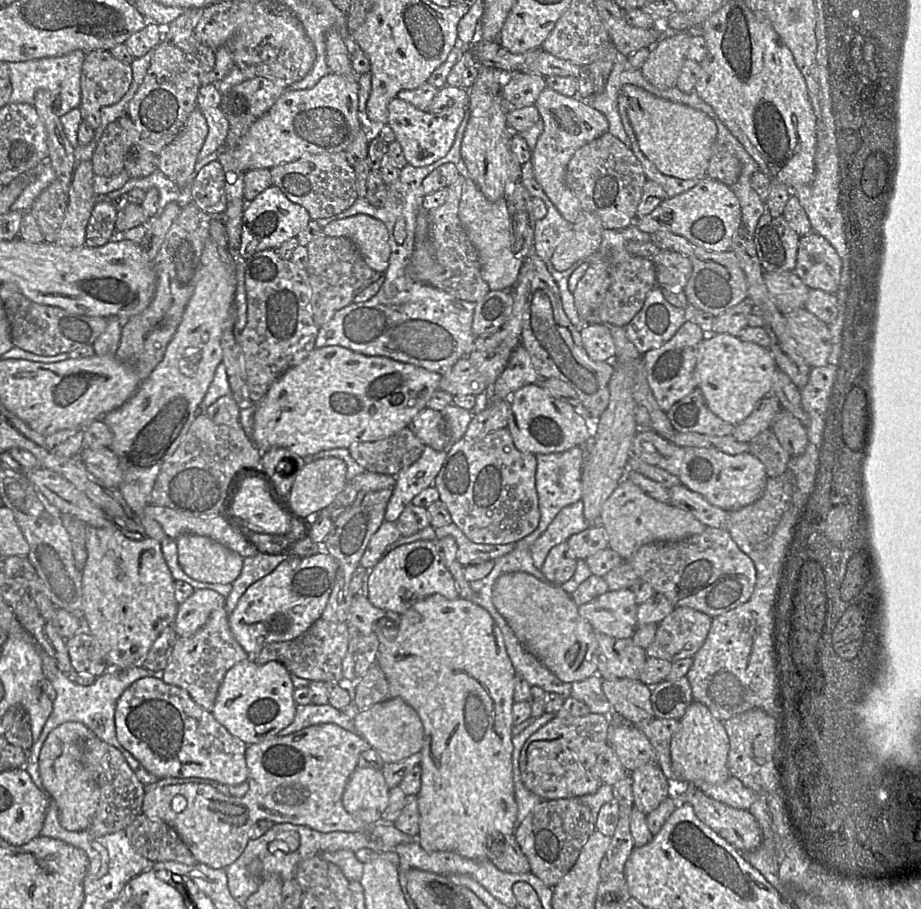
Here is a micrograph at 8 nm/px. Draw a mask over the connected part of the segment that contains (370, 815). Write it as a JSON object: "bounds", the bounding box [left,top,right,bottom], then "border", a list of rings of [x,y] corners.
{"bounds":[342,767,389,826],"border":[[[356,767],[342,794],[342,805],[353,818],[371,826],[381,821],[388,805],[388,798],[389,787],[385,782],[381,769]]]}

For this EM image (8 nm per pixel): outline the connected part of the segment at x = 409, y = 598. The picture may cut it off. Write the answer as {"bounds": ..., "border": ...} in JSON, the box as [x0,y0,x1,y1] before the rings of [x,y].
{"bounds":[365,539,459,615],"border":[[[437,539],[398,546],[384,554],[368,572],[365,595],[373,606],[381,610],[402,615],[418,601],[434,594],[448,600],[459,598],[455,581],[440,556]]]}

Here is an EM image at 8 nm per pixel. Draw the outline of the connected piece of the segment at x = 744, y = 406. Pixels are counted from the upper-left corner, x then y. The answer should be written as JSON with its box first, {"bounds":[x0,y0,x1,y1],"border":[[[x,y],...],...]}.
{"bounds":[695,333,776,425],"border":[[[726,333],[707,334],[698,350],[695,367],[697,388],[715,415],[737,425],[749,416],[760,399],[772,394],[776,369],[769,349]]]}

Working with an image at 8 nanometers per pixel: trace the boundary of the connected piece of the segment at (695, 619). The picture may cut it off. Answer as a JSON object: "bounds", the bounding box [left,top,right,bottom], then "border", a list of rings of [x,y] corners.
{"bounds":[646,607,712,663],"border":[[[676,607],[659,623],[646,654],[670,663],[693,658],[704,644],[711,623],[712,618],[705,613],[689,607]]]}

